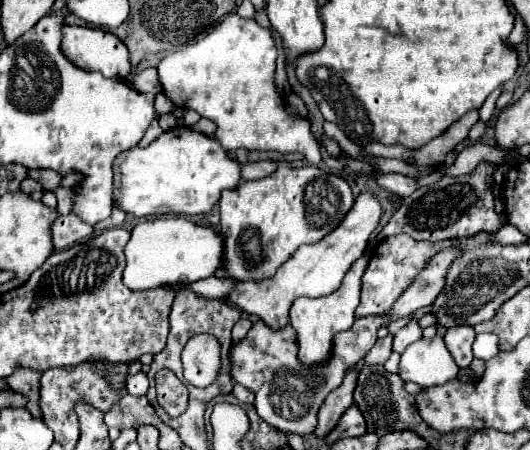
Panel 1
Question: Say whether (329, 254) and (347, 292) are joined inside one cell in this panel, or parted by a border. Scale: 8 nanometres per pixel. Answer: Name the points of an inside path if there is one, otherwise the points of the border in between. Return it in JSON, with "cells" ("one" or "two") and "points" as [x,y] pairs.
{"cells":"two","points":[[289,323],[290,309],[297,298],[323,297],[332,294],[342,284],[343,278],[349,271],[351,264],[354,264],[361,256],[364,256]]}

